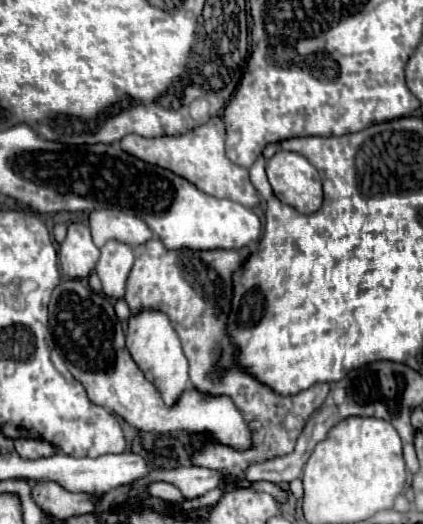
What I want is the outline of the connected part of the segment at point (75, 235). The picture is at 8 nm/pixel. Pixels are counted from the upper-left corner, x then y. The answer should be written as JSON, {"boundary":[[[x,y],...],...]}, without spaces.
{"boundary":[[[70,224],[68,234],[58,250],[62,272],[70,278],[88,278],[94,270],[100,250],[92,242],[90,230],[82,224]]]}

